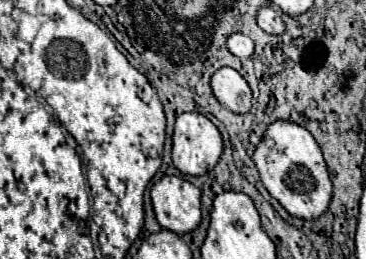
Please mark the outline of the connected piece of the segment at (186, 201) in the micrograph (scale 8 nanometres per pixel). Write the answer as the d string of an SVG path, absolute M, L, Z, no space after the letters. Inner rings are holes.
M163 176L155 182L151 202L165 230L187 234L201 224L201 190L179 176Z

